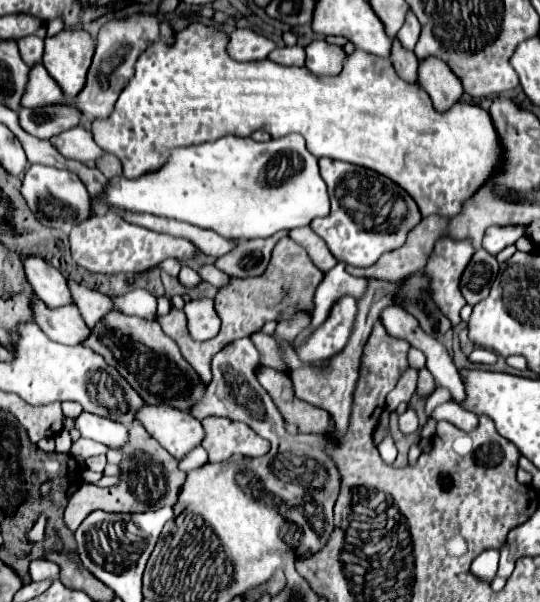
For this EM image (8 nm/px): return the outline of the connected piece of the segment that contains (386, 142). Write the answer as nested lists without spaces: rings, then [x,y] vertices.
[[[192,23],[188,25],[186,29],[182,31],[176,31],[174,33],[174,43],[166,43],[162,37],[158,37],[150,47],[146,47],[146,51],[140,53],[138,61],[136,61],[136,67],[134,67],[134,75],[130,79],[130,83],[124,87],[124,95],[118,97],[116,105],[114,105],[114,111],[108,119],[104,121],[94,121],[92,123],[92,131],[94,131],[94,139],[96,143],[116,155],[122,165],[124,165],[124,173],[128,179],[134,179],[146,171],[152,171],[154,167],[158,169],[164,161],[164,153],[168,149],[174,149],[174,147],[190,147],[190,145],[200,145],[200,143],[206,143],[206,141],[216,141],[220,139],[222,135],[240,135],[240,137],[250,137],[254,131],[262,129],[266,133],[270,133],[272,137],[284,137],[288,133],[300,133],[304,139],[306,139],[306,145],[310,149],[312,155],[316,155],[318,159],[320,157],[332,157],[332,159],[340,159],[340,161],[348,161],[348,163],[354,163],[354,165],[360,165],[360,167],[366,167],[366,169],[372,169],[380,175],[386,175],[390,177],[394,183],[398,183],[402,189],[406,189],[418,203],[422,215],[456,215],[460,213],[462,209],[462,203],[466,199],[470,199],[476,189],[490,177],[490,173],[494,171],[494,167],[500,163],[500,155],[502,155],[502,149],[500,149],[500,143],[498,143],[498,135],[494,131],[494,125],[492,125],[492,119],[488,115],[488,111],[476,107],[476,105],[466,105],[466,103],[456,103],[456,107],[452,107],[450,111],[446,113],[438,113],[434,111],[432,107],[432,101],[430,97],[426,95],[426,91],[418,85],[410,85],[406,81],[402,81],[390,59],[378,59],[374,55],[366,55],[364,51],[356,49],[344,63],[344,69],[338,73],[338,75],[312,75],[306,67],[288,67],[288,65],[280,65],[280,63],[274,63],[270,59],[266,61],[246,61],[246,63],[240,63],[240,61],[234,61],[230,55],[228,55],[228,35],[216,27],[208,27],[204,23]]]

